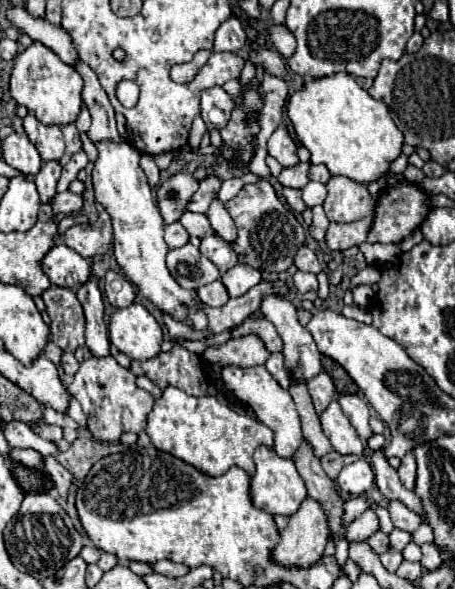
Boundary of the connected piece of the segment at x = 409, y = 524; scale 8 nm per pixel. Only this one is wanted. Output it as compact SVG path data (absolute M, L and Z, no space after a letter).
M389 501L389 513L391 513L395 527L409 531L409 533L413 533L421 523L421 517L401 501Z

